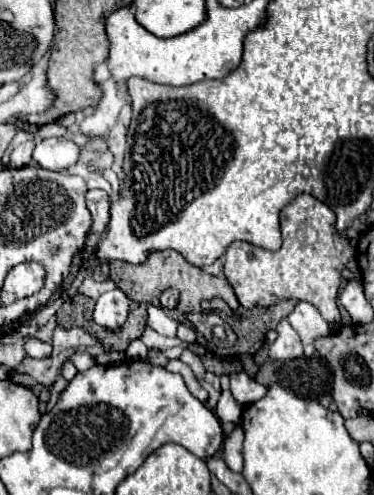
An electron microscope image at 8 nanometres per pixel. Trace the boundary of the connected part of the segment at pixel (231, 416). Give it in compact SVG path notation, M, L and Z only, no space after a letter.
M223 391L217 403L217 417L221 421L233 421L233 423L241 423L241 405L237 405L237 401L233 399L231 391Z

